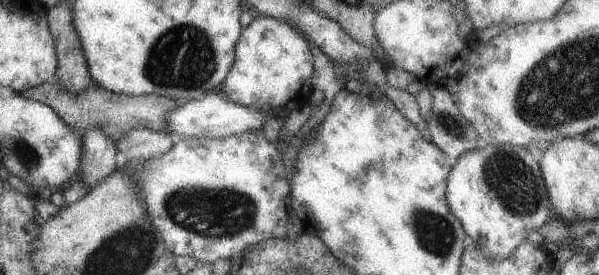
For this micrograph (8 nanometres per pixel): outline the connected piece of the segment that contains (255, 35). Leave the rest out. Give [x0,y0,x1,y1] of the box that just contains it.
[218,17,312,116]

